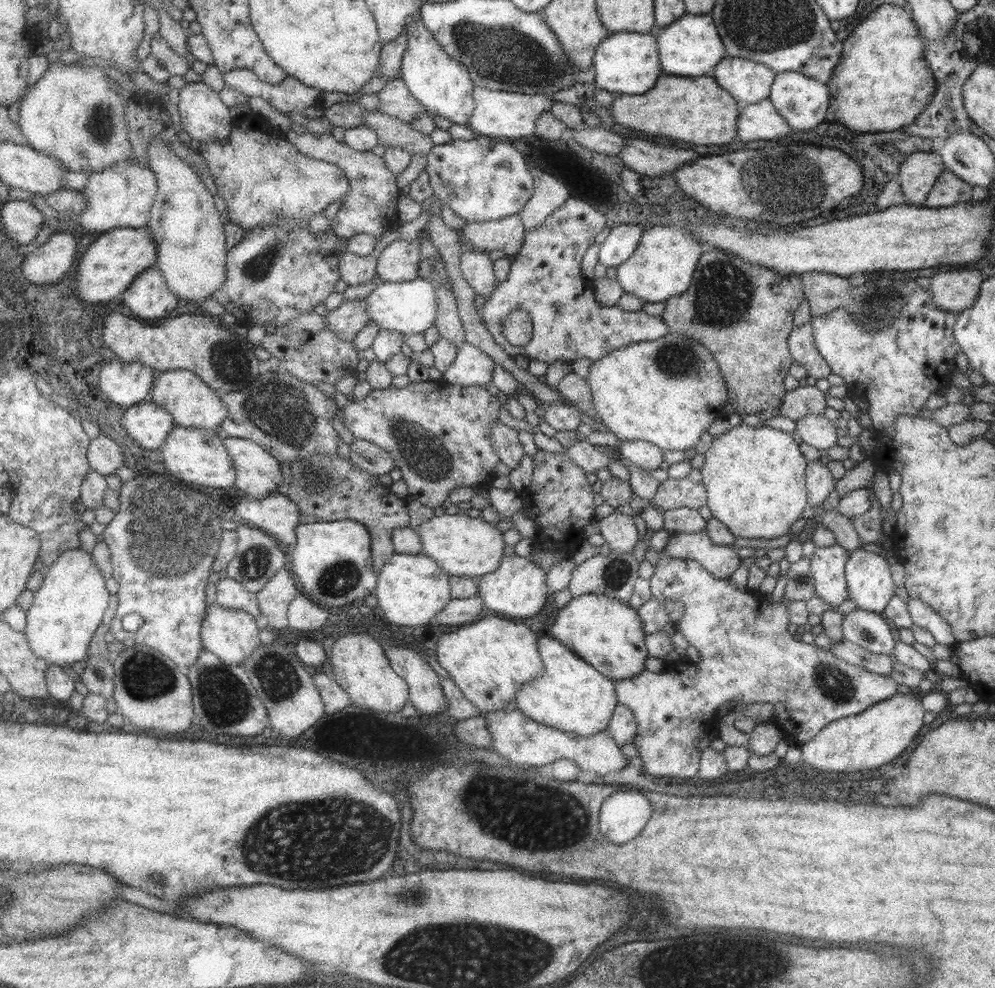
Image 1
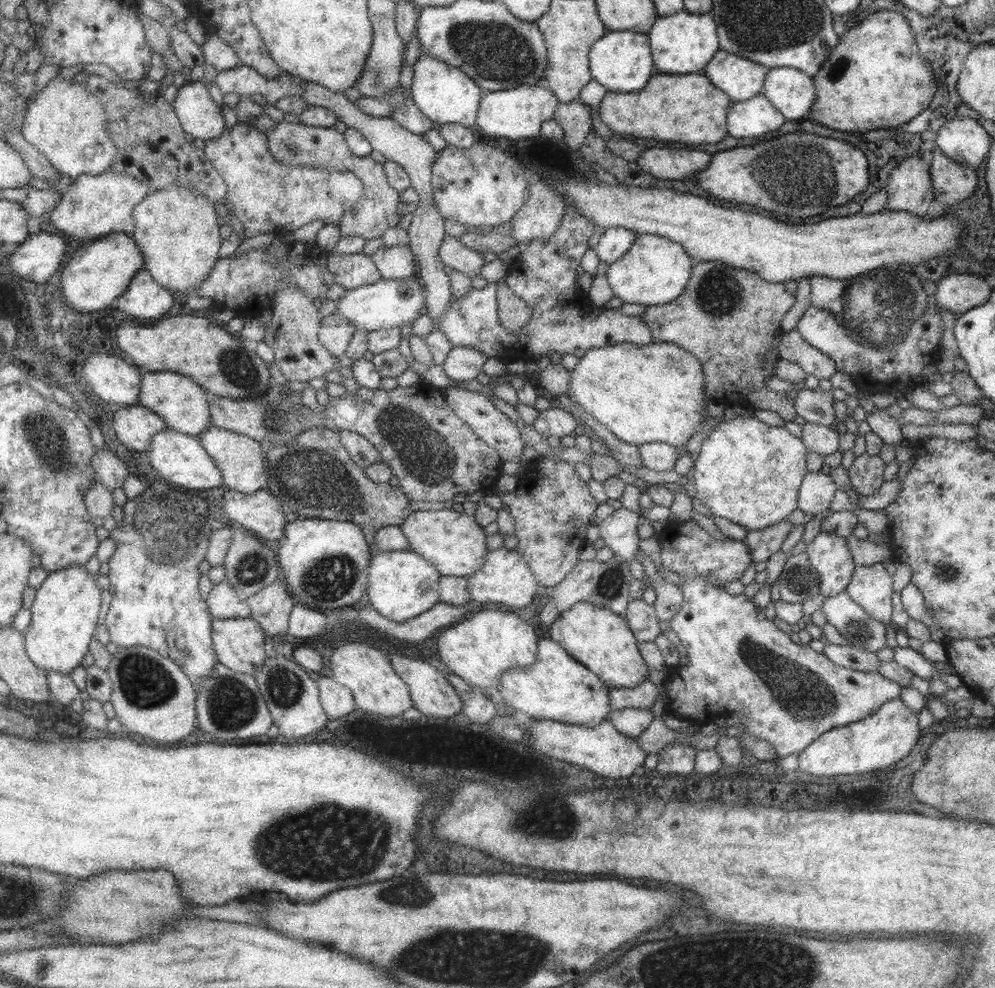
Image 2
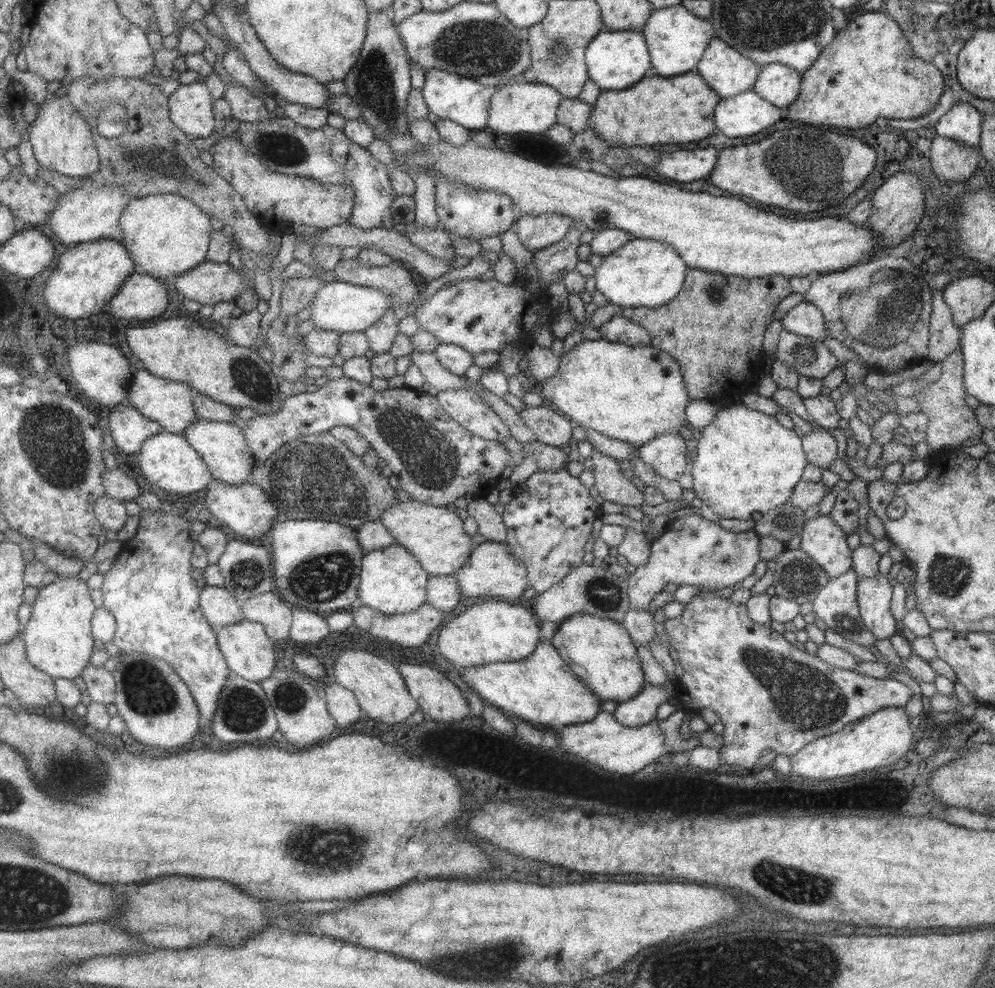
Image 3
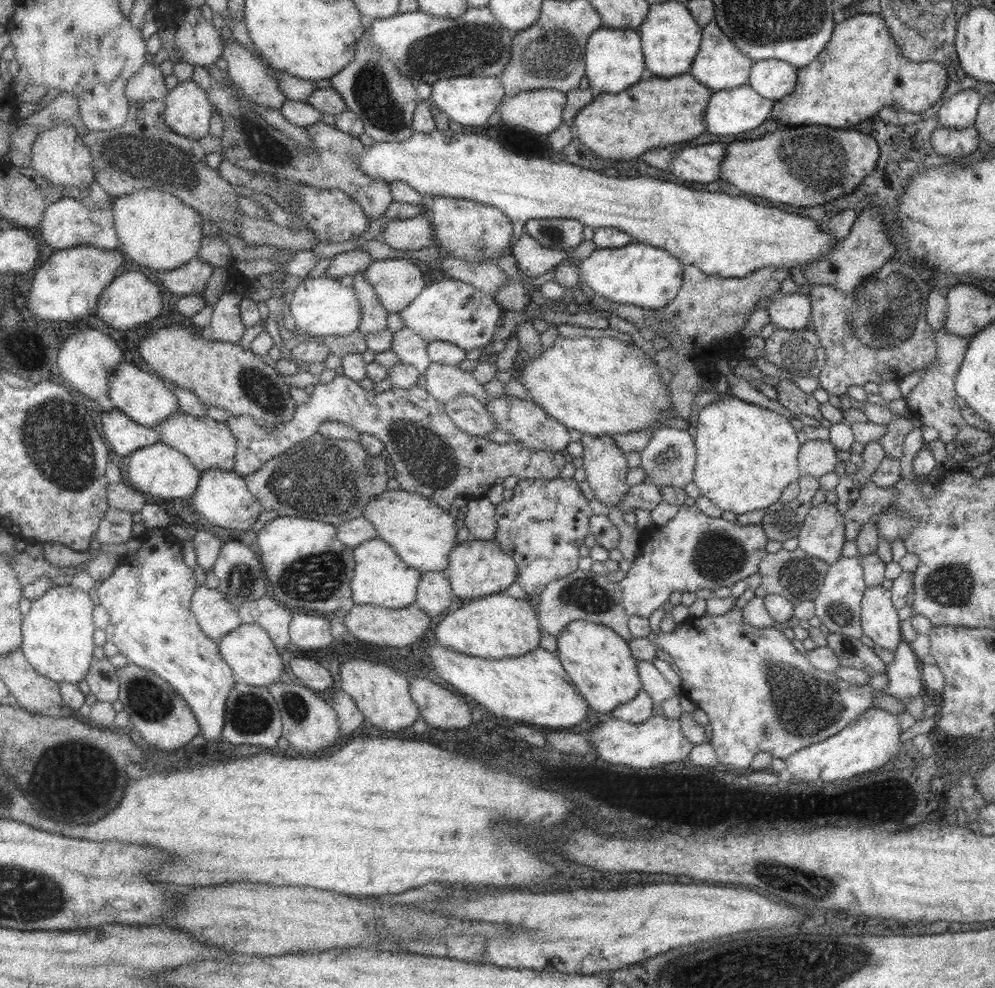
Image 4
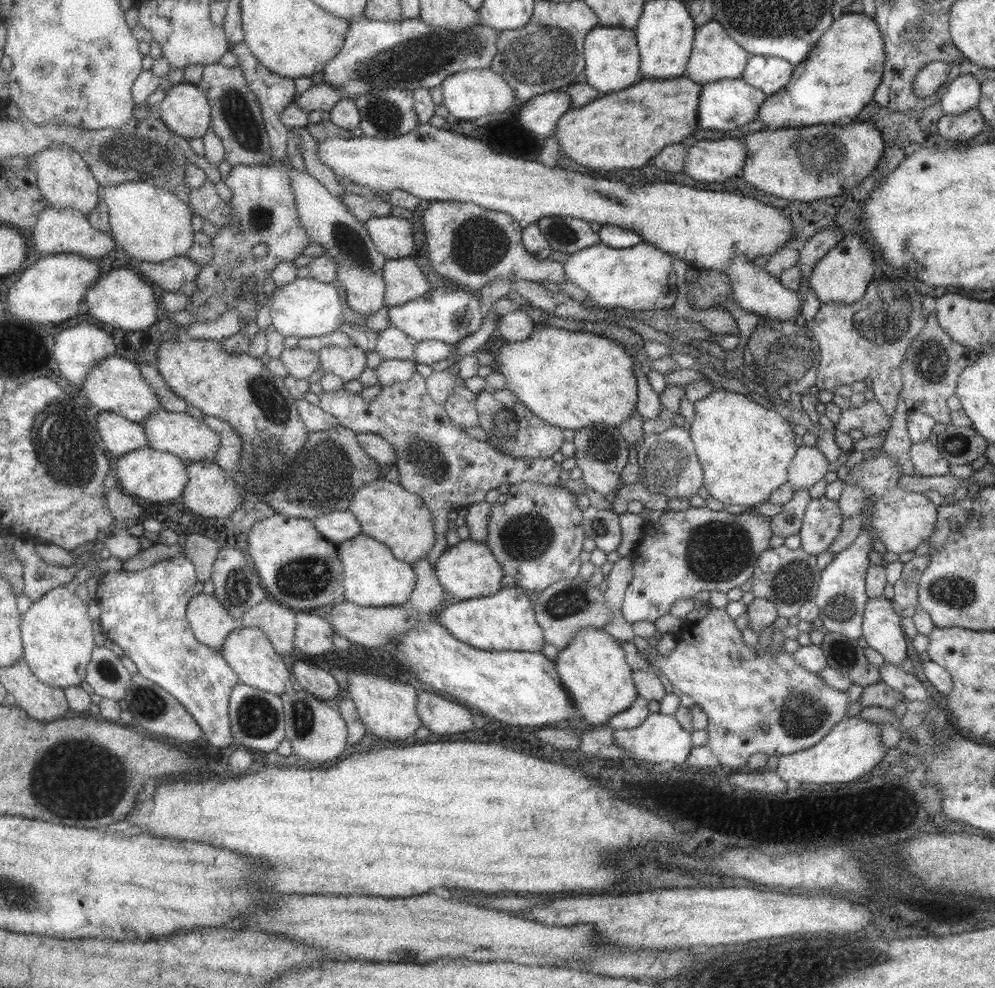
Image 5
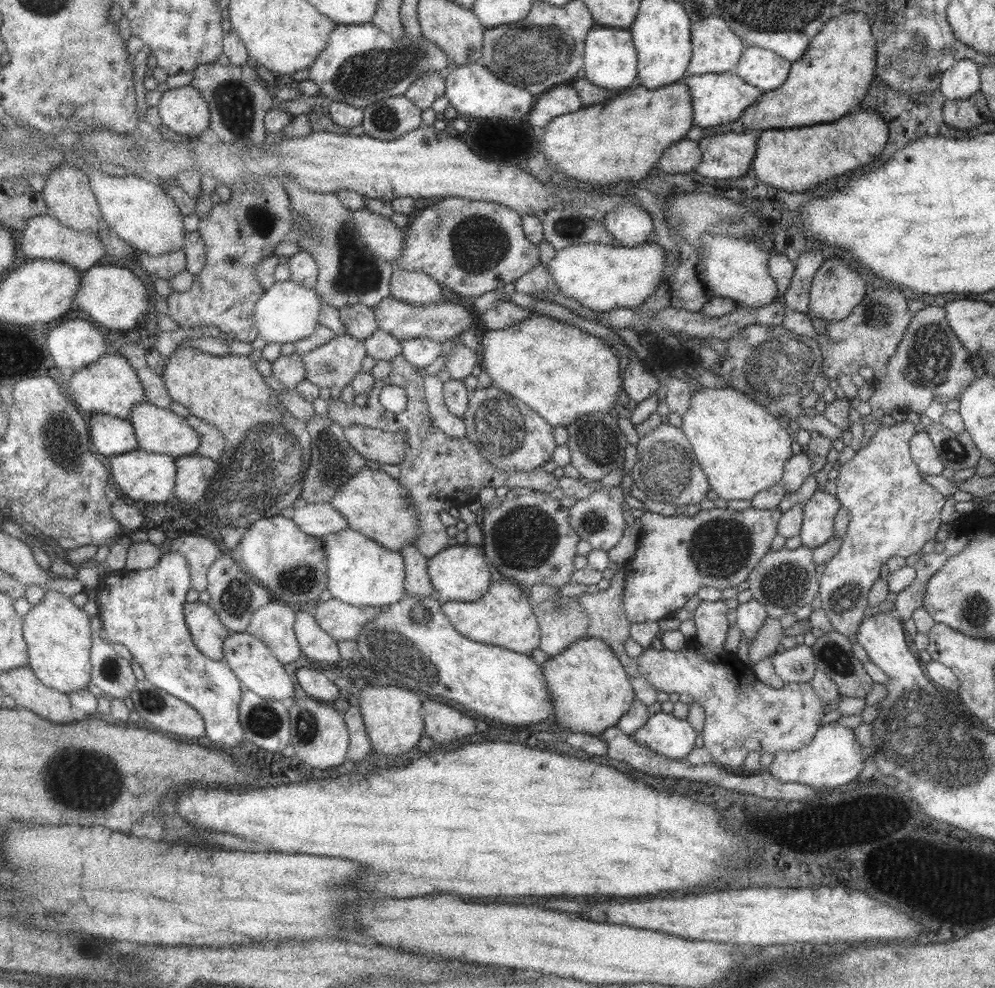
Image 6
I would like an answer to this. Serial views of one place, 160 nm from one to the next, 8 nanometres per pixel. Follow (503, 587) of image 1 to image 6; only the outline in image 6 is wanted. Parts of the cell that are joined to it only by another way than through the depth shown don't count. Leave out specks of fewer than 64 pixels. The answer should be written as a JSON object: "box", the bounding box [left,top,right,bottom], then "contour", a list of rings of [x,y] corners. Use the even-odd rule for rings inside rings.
{"box":[426,542,492,602],"contour":[[[465,542],[462,545],[447,546],[434,554],[428,559],[426,571],[434,595],[447,598],[448,601],[473,602],[481,598],[492,583],[490,569],[482,547]]]}

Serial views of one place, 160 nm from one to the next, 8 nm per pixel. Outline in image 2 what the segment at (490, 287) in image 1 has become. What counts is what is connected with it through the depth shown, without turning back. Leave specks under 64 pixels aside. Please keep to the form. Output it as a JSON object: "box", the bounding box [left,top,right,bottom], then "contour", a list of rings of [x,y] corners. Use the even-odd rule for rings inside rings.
{"box":[438,235,484,279],"contour":[[[449,235],[442,239],[438,256],[444,266],[461,272],[470,279],[479,276],[479,269],[484,264],[481,253],[463,246],[458,238]]]}

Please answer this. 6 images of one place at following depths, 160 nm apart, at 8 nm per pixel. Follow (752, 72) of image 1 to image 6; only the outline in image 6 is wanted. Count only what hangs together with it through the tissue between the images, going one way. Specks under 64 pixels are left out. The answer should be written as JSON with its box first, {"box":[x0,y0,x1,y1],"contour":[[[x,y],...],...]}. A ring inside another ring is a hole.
{"box":[682,14,745,79],"contour":[[[719,14],[692,22],[690,43],[692,55],[682,79],[705,73],[733,72],[745,49],[743,42],[729,30]]]}

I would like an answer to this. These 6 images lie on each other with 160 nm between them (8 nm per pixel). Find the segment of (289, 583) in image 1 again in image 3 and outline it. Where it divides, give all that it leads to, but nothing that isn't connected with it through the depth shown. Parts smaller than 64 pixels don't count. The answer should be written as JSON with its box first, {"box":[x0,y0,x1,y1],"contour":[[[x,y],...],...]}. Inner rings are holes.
{"box":[239,591,293,641],"contour":[[[269,591],[245,599],[239,605],[244,619],[262,624],[272,641],[288,641],[293,609],[291,603],[283,602],[275,592]]]}

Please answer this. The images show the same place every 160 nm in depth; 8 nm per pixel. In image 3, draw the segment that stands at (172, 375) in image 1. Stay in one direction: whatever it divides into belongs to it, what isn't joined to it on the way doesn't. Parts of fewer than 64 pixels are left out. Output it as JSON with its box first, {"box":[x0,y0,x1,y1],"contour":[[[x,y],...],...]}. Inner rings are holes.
{"box":[126,366,199,435],"contour":[[[137,366],[126,403],[136,406],[137,410],[140,410],[145,415],[145,418],[160,423],[163,430],[181,435],[189,425],[199,419],[192,403],[192,395],[194,394],[192,388],[187,386],[185,382],[157,378],[149,373],[144,368]]]}

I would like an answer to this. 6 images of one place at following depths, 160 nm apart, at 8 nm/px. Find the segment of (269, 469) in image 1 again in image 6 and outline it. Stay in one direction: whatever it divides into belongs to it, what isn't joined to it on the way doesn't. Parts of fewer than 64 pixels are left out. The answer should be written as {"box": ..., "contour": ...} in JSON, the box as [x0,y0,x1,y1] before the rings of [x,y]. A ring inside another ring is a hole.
{"box":[129,402,200,458],"contour":[[[149,402],[135,406],[129,418],[136,427],[140,448],[150,453],[168,454],[174,458],[194,454],[200,446],[200,435],[185,417]]]}

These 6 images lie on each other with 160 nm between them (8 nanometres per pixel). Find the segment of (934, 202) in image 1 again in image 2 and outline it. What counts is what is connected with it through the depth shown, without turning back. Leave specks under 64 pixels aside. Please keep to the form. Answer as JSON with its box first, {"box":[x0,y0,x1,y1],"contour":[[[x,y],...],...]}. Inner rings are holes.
{"box":[928,147,977,206],"contour":[[[935,147],[928,171],[932,182],[933,198],[946,206],[957,204],[973,194],[977,176],[975,168],[969,168],[949,160]]]}

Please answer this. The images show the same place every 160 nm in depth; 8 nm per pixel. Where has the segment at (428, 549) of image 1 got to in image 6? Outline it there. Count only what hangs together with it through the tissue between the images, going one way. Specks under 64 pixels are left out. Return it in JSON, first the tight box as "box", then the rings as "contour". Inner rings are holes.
{"box":[328,466,417,553],"contour":[[[366,466],[361,472],[356,472],[328,503],[345,518],[347,528],[373,539],[387,550],[399,553],[404,546],[414,544],[417,539],[417,511],[411,506],[406,490],[397,479],[379,469],[371,470]]]}

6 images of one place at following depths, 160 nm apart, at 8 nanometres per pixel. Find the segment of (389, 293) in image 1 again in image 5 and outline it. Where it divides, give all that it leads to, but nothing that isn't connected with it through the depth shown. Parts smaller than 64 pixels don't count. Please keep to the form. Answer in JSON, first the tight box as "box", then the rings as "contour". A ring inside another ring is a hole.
{"box":[269,278,343,338],"contour":[[[296,278],[293,281],[277,287],[271,298],[269,318],[271,328],[281,336],[297,336],[297,338],[311,338],[323,336],[338,329],[343,322],[341,312],[341,298],[336,285],[313,280],[313,278]]]}

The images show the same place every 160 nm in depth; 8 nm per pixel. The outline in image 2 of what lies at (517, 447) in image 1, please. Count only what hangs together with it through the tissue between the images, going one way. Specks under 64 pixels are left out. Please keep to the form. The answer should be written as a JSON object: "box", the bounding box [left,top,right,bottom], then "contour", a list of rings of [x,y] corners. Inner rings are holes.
{"box":[442,387,524,462],"contour":[[[457,387],[442,390],[453,412],[487,445],[497,453],[502,462],[515,460],[522,454],[524,442],[515,425],[489,401],[488,397]]]}

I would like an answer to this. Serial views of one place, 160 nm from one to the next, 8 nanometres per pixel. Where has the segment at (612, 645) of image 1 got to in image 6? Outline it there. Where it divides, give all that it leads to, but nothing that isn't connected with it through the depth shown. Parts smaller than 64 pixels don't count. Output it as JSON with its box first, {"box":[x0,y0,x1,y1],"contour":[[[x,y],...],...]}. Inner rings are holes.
{"box":[541,637,634,736],"contour":[[[582,637],[541,665],[548,686],[555,722],[562,731],[597,736],[626,714],[634,699],[630,678],[610,646],[595,637]]]}

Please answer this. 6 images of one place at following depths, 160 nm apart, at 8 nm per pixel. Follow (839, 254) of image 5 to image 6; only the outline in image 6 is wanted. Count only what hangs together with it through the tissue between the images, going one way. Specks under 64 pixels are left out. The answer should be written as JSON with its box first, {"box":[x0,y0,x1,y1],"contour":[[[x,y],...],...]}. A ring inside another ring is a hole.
{"box":[807,257,865,322],"contour":[[[830,257],[826,259],[817,273],[813,276],[809,290],[809,307],[807,310],[810,318],[820,318],[824,322],[837,322],[847,318],[851,314],[851,310],[863,300],[865,296],[865,282],[863,278],[853,270],[854,268],[847,266],[843,258]]]}

